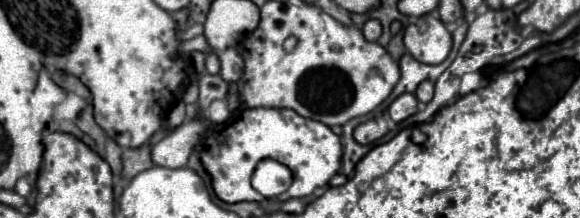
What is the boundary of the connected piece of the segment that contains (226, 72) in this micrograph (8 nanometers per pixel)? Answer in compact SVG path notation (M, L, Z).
M228 48L228 50L224 50L220 54L220 64L222 64L220 76L226 82L238 82L240 80L242 70L244 70L244 60L242 60L242 56L234 48Z

